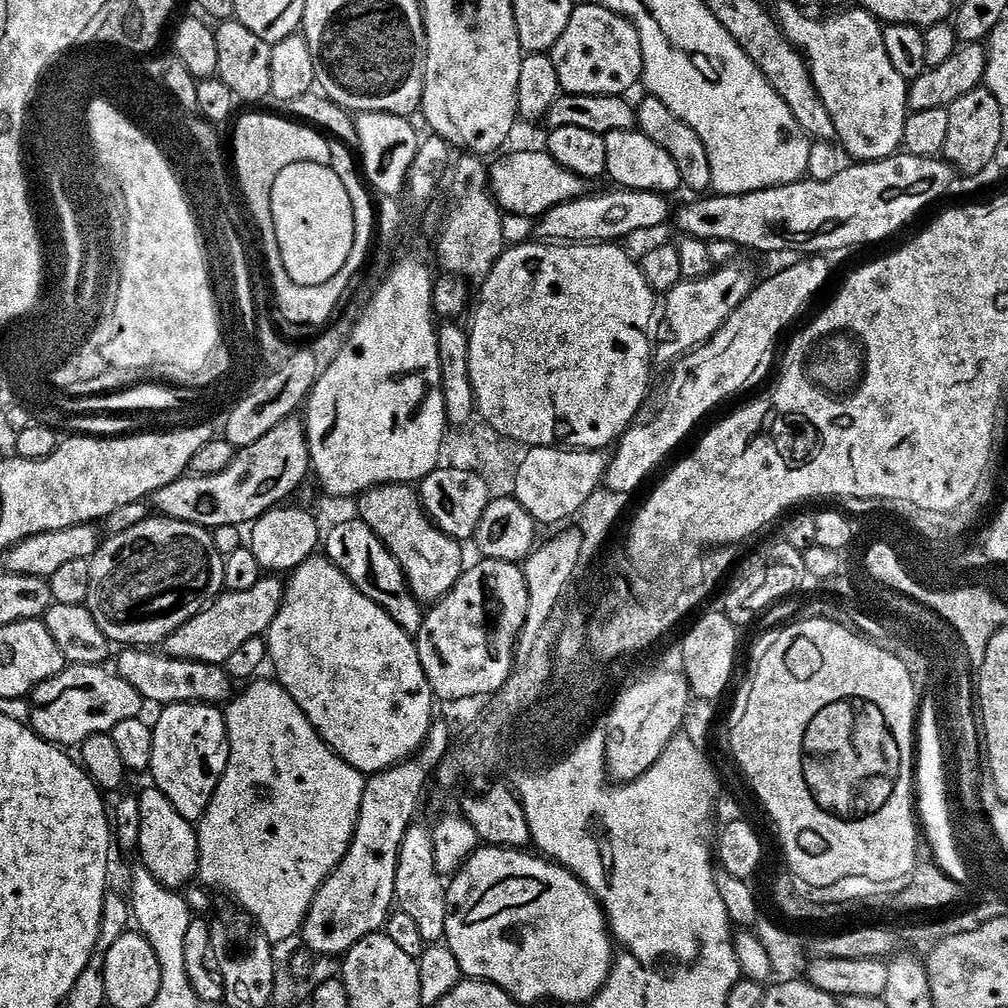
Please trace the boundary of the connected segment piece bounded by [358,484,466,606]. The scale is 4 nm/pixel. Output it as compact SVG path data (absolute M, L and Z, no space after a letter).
M379 484L368 492L360 493L359 519L364 521L380 541L388 547L390 554L398 558L398 566L406 574L406 582L421 605L431 606L441 600L462 578L466 567L465 545L450 538L428 517L419 491L410 484Z

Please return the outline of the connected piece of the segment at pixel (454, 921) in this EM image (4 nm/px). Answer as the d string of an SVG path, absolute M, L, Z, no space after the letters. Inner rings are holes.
M477 847L476 851L464 861L463 868L451 877L448 884L448 913L446 914L446 930L444 940L446 947L458 958L461 973L470 980L485 980L510 994L517 1005L536 1004L539 1000L557 1000L560 1004L587 1005L600 993L602 986L608 981L614 963L614 937L610 931L610 921L604 914L604 907L585 884L573 872L543 855L531 856L531 851L518 848Z

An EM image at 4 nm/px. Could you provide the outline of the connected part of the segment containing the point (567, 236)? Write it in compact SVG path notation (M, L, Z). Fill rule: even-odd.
M612 190L604 194L585 194L570 203L551 208L537 221L535 235L544 242L617 243L642 228L665 225L672 216L672 205L656 192ZM668 219L668 220L667 220Z

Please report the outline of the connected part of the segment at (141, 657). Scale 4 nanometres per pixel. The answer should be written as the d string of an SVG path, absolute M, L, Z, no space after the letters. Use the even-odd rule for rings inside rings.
M128 646L116 656L116 665L114 671L116 675L121 676L126 682L130 682L130 686L134 686L134 690L138 690L138 694L143 696L145 701L152 700L159 706L167 706L170 704L214 704L224 706L233 699L234 681L223 667L219 664L207 664L201 660L180 660L176 656L169 656L160 650L149 650L144 646Z

